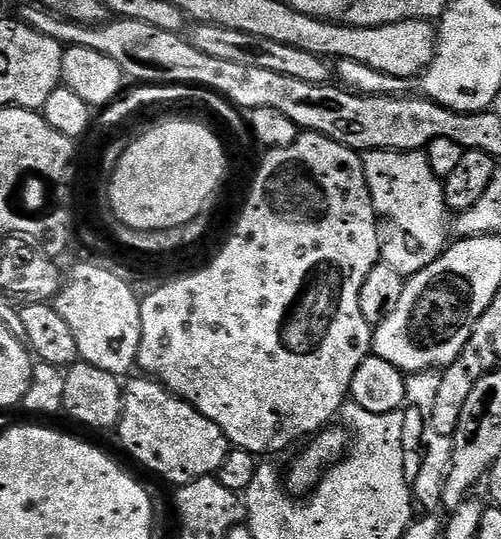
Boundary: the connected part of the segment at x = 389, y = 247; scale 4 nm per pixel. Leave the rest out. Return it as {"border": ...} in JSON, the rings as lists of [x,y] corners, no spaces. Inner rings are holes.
{"border":[[[368,150],[362,159],[375,213],[384,223],[391,222],[392,228],[399,233],[382,243],[382,265],[393,268],[393,272],[404,276],[429,268],[429,264],[440,258],[449,245],[449,211],[442,185],[435,184],[431,194],[427,194],[427,185],[433,182],[433,175],[427,164],[426,153]]]}

